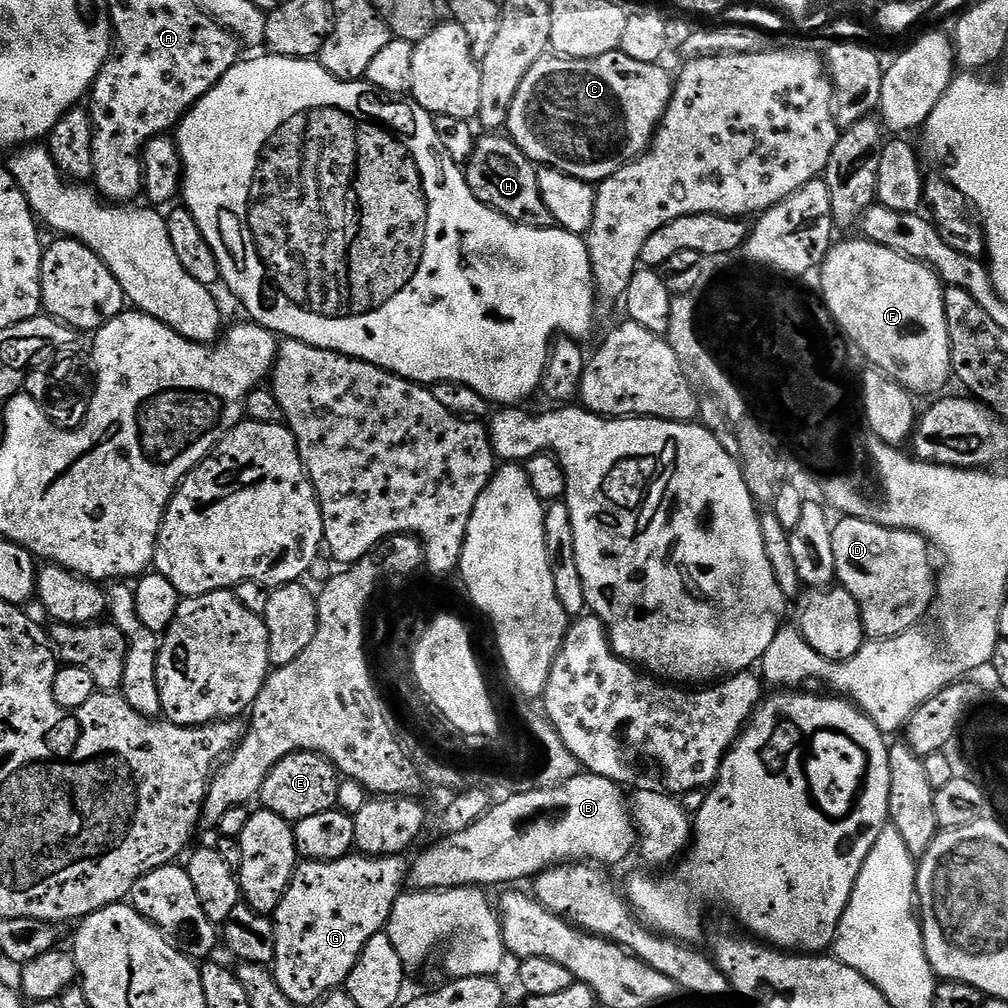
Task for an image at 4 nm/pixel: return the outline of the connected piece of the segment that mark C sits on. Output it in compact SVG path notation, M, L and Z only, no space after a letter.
M619 50L610 54L602 54L596 60L569 60L566 56L549 54L544 59L534 62L534 66L530 66L530 74L526 74L526 78L522 78L522 86L518 86L518 94L514 94L514 106L510 106L506 132L510 139L528 155L528 159L537 166L556 168L559 172L565 172L574 178L589 182L608 180L625 164L626 155L624 156L624 151L627 148L629 152L627 155L632 158L641 156L647 150L652 142L652 135L656 133L656 127L664 117L664 111L668 109L673 87L673 77L668 77L668 72L664 66L634 62L634 58L630 58L625 52Z

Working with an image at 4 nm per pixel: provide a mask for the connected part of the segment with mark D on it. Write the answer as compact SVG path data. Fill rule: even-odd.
M846 516L837 521L832 524L836 579L860 604L865 633L884 640L911 632L928 616L928 607L938 596L938 576L934 568L932 572L928 541L916 532L884 528L874 520Z

